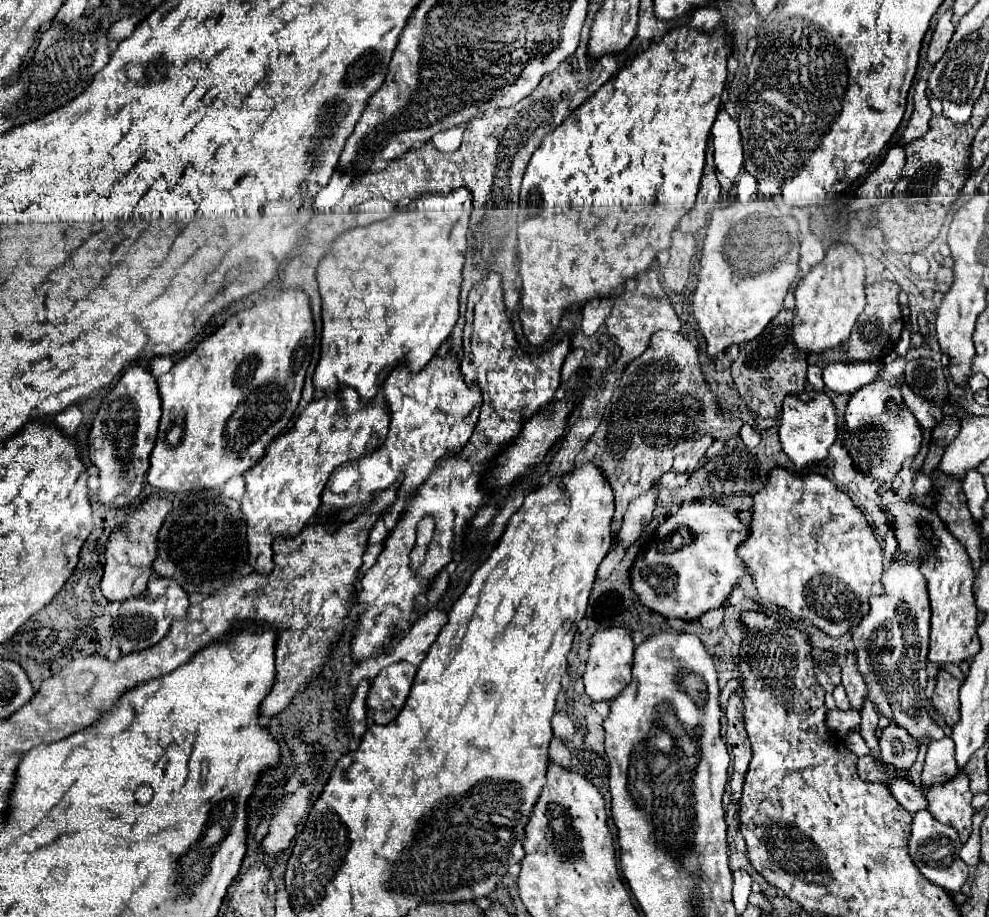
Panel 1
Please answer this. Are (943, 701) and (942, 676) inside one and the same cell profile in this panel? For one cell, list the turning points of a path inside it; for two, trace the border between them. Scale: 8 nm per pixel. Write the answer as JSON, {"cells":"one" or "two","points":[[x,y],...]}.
{"cells":"one","points":[[944,694]]}

